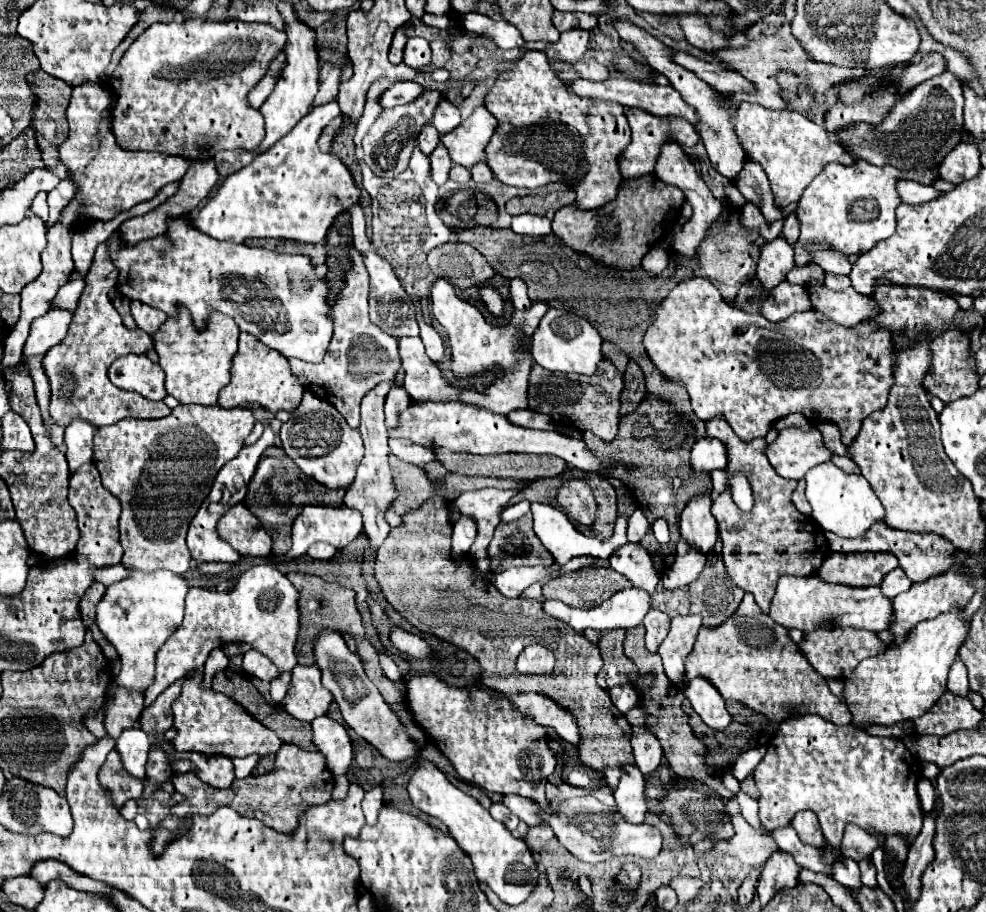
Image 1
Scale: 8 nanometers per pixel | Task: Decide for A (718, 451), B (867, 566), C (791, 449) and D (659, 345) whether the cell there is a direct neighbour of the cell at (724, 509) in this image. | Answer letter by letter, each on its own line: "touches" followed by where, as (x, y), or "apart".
A: touches (724, 447)
B: touches (822, 562)
C: touches (775, 469)
D: touches (734, 430)

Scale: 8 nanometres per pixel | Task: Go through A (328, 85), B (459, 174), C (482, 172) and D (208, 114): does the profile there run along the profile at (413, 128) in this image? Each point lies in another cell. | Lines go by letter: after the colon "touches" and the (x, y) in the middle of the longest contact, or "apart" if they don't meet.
A: apart
B: apart
C: apart
D: apart

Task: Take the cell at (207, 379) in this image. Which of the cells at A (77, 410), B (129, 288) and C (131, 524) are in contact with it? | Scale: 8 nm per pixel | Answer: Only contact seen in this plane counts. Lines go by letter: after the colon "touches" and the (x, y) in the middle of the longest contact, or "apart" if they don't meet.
A: touches (153, 340)
B: touches (208, 318)
C: touches (198, 404)

